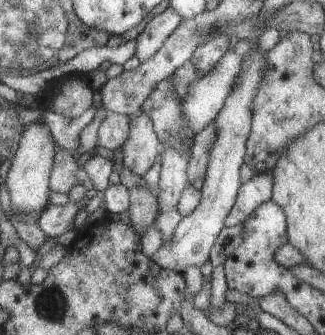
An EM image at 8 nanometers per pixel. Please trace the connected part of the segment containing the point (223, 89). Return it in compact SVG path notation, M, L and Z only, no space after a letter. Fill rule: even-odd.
M228 51L215 69L192 82L187 97L181 103L182 113L196 134L207 128L222 109L241 70L242 57Z

